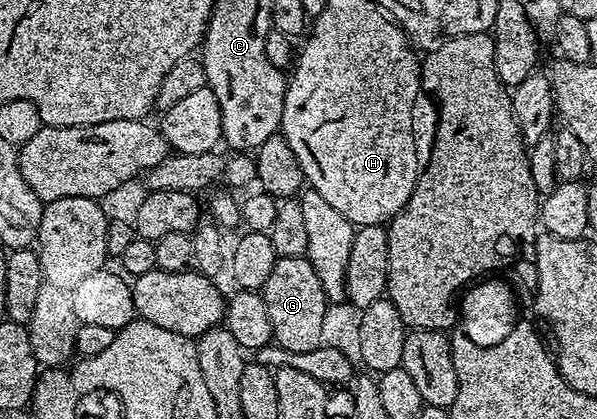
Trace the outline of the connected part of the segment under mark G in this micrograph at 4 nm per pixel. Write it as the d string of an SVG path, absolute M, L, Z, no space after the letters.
M306 257L276 258L273 273L269 273L269 281L265 281L261 294L265 309L269 309L269 325L273 325L271 338L275 345L290 353L304 353L319 347L322 341L321 323L329 300Z

